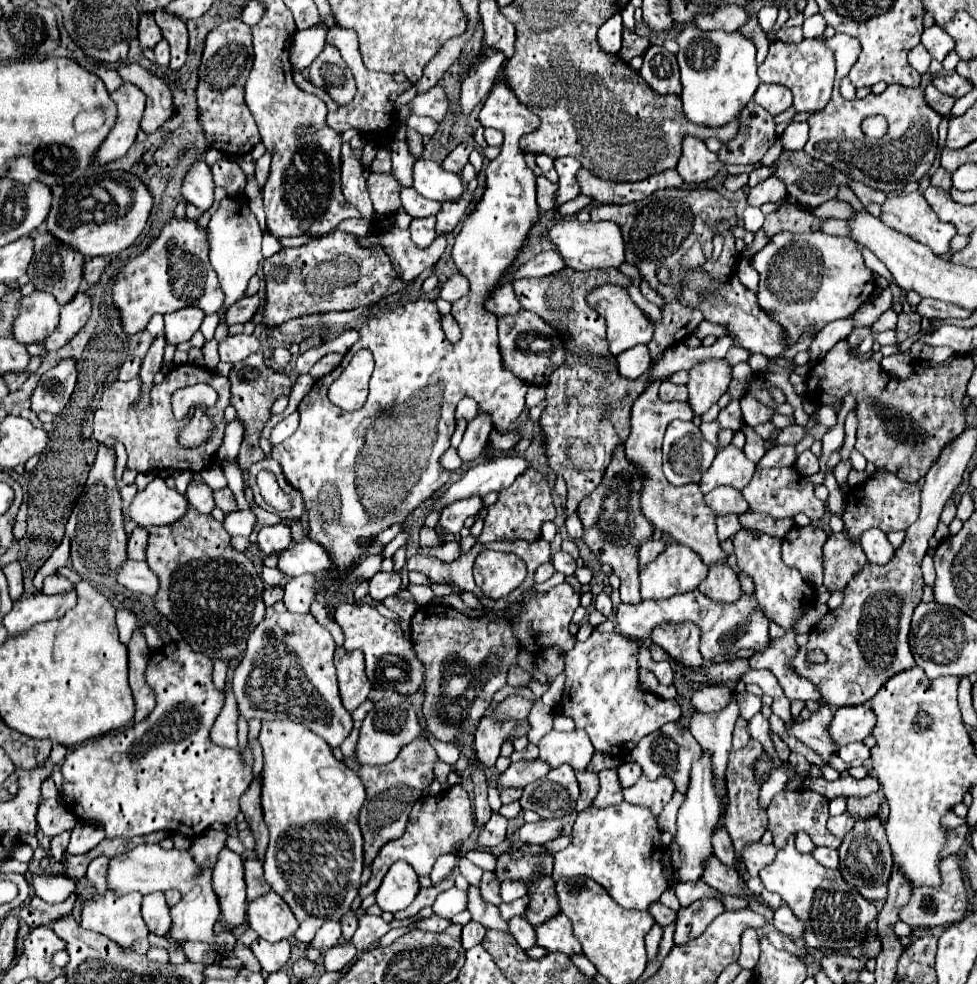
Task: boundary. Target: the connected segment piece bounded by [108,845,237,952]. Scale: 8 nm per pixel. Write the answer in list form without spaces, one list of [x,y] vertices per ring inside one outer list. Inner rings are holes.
[[[140,845],[124,855],[118,855],[114,859],[110,859],[110,867],[108,867],[108,889],[116,891],[116,895],[124,895],[124,893],[132,893],[132,891],[140,891],[144,895],[154,893],[154,891],[166,891],[166,889],[178,889],[182,893],[182,899],[170,909],[172,915],[172,933],[168,937],[174,937],[178,941],[204,941],[216,949],[217,952],[232,951],[237,939],[230,932],[215,934],[212,931],[214,923],[220,917],[220,901],[218,895],[212,887],[212,869],[202,869],[200,865],[196,865],[194,857],[190,855],[190,851],[178,851],[178,849],[162,849],[160,845]]]

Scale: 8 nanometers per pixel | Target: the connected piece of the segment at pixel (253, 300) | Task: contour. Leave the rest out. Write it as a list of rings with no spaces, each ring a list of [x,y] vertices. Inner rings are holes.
[[[254,295],[254,297],[242,297],[232,307],[226,309],[226,313],[224,313],[224,325],[230,327],[234,323],[246,323],[246,321],[250,321],[252,315],[256,313],[258,305],[260,305],[258,295]]]

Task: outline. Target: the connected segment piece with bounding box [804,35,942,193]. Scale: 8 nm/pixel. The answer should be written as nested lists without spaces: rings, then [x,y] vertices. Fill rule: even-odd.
[[[834,35],[832,39],[822,41],[834,51],[834,91],[828,105],[808,119],[810,139],[804,151],[810,157],[850,173],[854,181],[886,193],[902,191],[906,183],[920,181],[924,175],[928,175],[936,159],[938,125],[942,121],[942,117],[924,103],[924,91],[920,87],[910,89],[904,85],[890,85],[882,95],[870,93],[866,99],[846,101],[840,95],[840,81],[848,75],[854,59],[860,55],[860,43],[848,35]],[[874,113],[884,115],[888,121],[888,133],[882,139],[868,139],[860,127],[862,121]]]

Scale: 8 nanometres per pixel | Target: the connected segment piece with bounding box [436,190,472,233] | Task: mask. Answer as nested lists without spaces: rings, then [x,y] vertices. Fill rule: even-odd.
[[[465,190],[460,199],[456,199],[456,201],[444,201],[442,209],[436,215],[436,219],[438,219],[436,221],[436,231],[438,233],[450,233],[456,227],[456,223],[464,217],[470,199],[472,199],[472,195],[468,193],[468,190]]]

